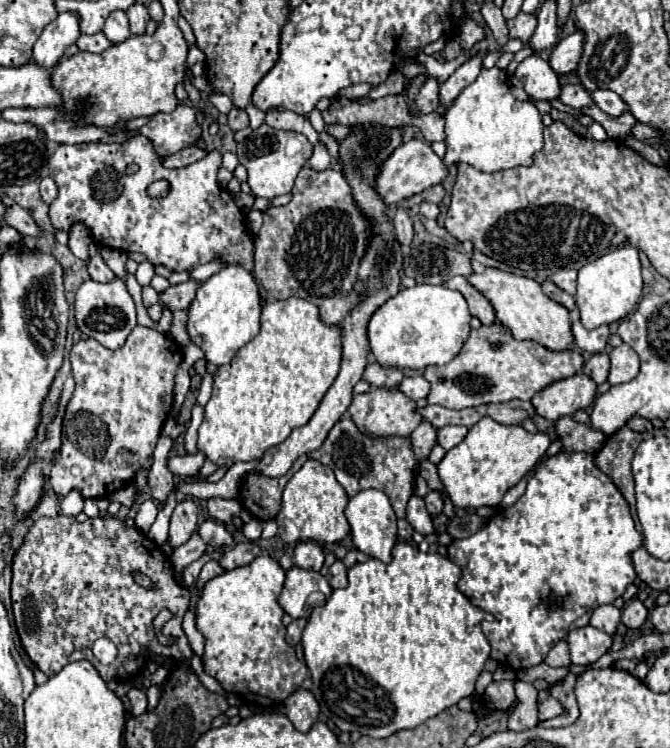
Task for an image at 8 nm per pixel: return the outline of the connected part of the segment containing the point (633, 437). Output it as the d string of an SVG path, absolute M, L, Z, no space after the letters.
M623 427L617 433L609 435L603 449L595 455L597 467L615 481L615 485L621 489L629 503L635 503L635 483L631 475L633 453L637 445L647 437L651 437L651 433L637 433L629 427Z

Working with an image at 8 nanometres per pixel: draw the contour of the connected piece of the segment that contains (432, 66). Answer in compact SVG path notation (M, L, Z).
M425 53L419 55L419 61L427 67L427 77L433 77L435 81L441 81L441 83L445 83L445 81L449 79L449 75L451 75L457 67L461 67L467 59L469 59L469 53L461 53L457 59L447 61L447 63L441 63L441 61L437 61L435 57L429 57L429 55L425 55Z

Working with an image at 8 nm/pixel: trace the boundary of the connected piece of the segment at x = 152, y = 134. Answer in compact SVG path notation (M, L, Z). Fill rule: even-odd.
M179 103L173 113L157 113L149 117L139 133L153 141L155 151L161 157L167 157L189 145L195 145L201 129L195 119L195 109Z

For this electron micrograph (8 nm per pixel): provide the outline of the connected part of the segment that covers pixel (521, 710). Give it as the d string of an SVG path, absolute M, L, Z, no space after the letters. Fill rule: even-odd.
M517 683L515 685L515 695L517 695L517 705L509 717L509 729L513 731L523 731L539 725L537 719L537 691L533 691L531 683Z

